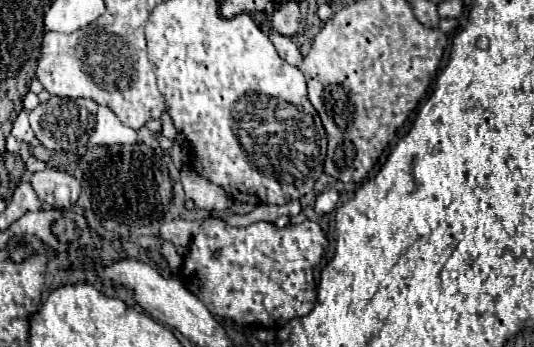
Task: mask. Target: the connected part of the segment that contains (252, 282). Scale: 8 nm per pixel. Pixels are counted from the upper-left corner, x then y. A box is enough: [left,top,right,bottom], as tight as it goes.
[180,217,326,329]

